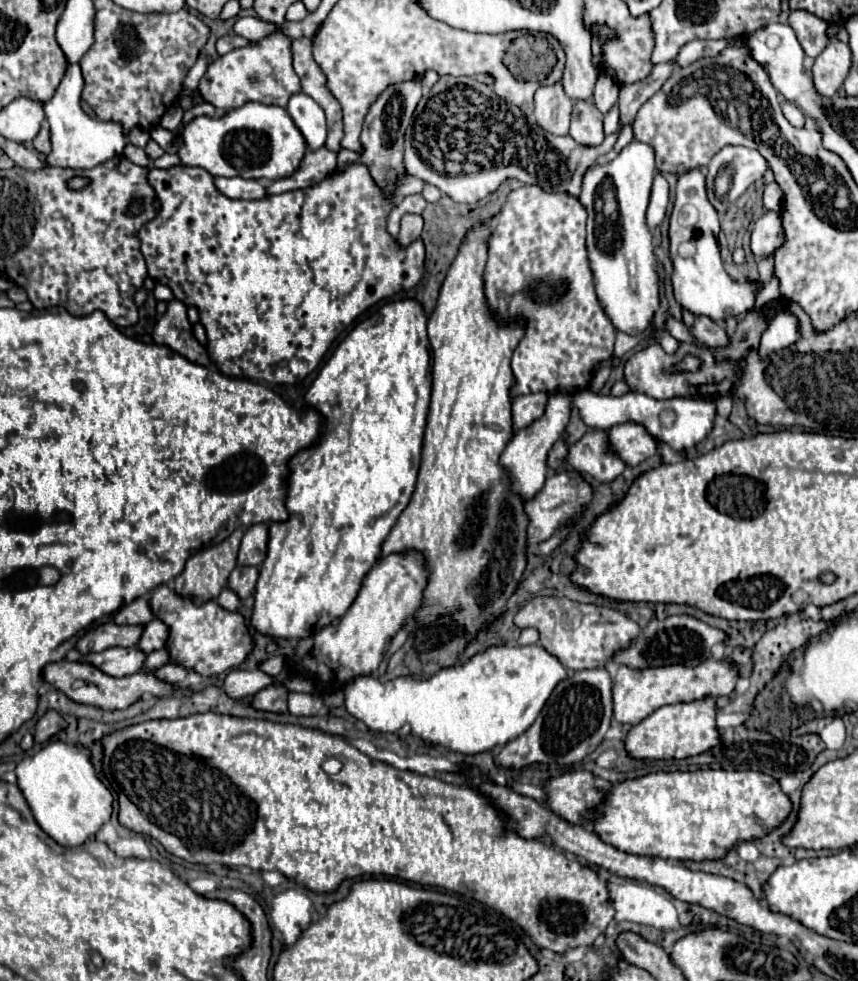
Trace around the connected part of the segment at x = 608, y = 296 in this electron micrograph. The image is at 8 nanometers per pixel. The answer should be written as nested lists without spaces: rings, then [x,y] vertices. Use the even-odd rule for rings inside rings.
[[[632,140],[610,164],[592,166],[584,174],[580,202],[588,212],[588,258],[594,272],[598,300],[616,330],[640,334],[658,308],[658,276],[652,236],[646,226],[646,208],[656,174],[654,150]],[[608,208],[616,212],[608,212]]]

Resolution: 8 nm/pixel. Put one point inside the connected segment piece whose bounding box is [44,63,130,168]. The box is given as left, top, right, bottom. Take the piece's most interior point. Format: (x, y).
(78, 141)

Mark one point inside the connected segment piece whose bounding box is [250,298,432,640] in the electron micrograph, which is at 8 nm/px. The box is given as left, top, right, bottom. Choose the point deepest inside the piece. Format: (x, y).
(344, 495)

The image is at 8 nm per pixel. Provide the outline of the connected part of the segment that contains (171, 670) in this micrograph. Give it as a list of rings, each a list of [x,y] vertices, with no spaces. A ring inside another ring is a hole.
[[[164,664],[164,666],[160,666],[158,670],[154,670],[152,674],[154,674],[158,680],[162,680],[162,682],[176,684],[176,682],[184,680],[188,672],[186,672],[182,666],[176,666],[176,664]]]

